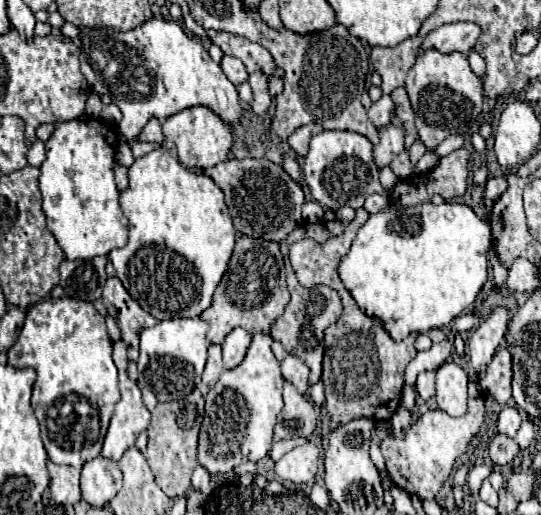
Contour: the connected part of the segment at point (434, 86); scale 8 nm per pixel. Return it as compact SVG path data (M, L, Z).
M428 49L418 55L414 67L406 77L406 91L416 115L416 129L426 149L432 151L452 133L468 135L482 111L482 79L474 75L462 53L436 53Z

